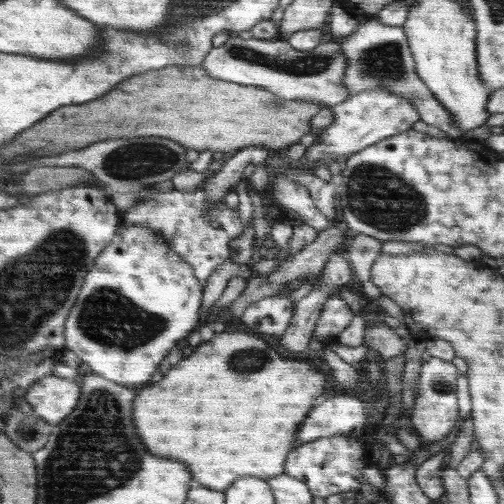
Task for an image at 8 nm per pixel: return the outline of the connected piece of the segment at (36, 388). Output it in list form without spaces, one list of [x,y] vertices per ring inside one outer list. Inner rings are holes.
[[[51,375],[36,382],[26,392],[25,399],[34,414],[56,425],[75,410],[81,395],[81,384],[74,379]]]

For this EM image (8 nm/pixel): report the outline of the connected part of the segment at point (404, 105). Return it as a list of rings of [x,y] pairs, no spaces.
[[[370,89],[350,95],[344,102],[330,109],[334,112],[334,122],[318,132],[318,142],[308,146],[304,154],[310,169],[317,160],[327,162],[347,158],[382,139],[414,128],[414,124],[420,120],[420,113],[406,97],[398,97],[388,89]]]

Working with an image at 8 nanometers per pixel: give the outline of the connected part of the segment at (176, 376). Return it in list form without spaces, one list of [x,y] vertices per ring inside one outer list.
[[[242,330],[215,333],[212,339],[208,342],[201,342],[186,360],[178,362],[172,370],[168,371],[164,380],[160,380],[158,384],[152,384],[152,386],[148,384],[148,388],[140,390],[140,394],[136,396],[136,424],[140,424],[140,436],[144,436],[144,440],[148,440],[148,448],[152,448],[152,452],[156,452],[158,456],[176,456],[180,460],[188,460],[188,464],[192,464],[190,472],[192,472],[194,485],[206,485],[206,487],[218,489],[218,491],[225,491],[240,477],[255,476],[267,480],[284,474],[287,457],[292,448],[300,445],[296,444],[296,437],[294,436],[296,436],[300,424],[306,420],[308,412],[312,410],[314,400],[326,392],[326,384],[328,384],[326,374],[320,372],[320,368],[316,364],[312,364],[312,362],[308,364],[306,360],[284,356],[284,354],[276,352],[272,346],[268,346],[260,336],[254,336],[254,334],[248,334],[248,332],[242,332]]]

